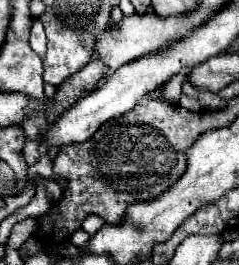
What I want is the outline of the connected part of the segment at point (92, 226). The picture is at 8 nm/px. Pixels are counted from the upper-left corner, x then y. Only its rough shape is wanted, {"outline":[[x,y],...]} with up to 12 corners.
{"outline":[[95,214],[83,220],[83,230],[93,238],[103,226]]}

